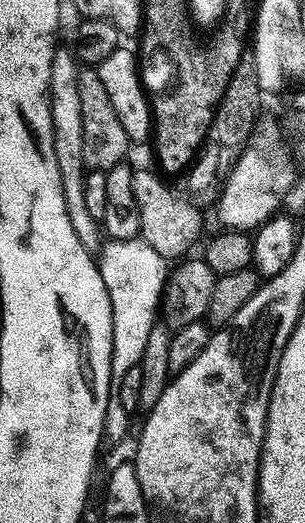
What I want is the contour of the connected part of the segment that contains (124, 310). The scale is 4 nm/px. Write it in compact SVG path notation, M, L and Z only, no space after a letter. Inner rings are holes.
M140 238L106 241L100 252L98 268L103 274L108 297L111 298L113 322L112 378L109 380L103 430L104 433L106 430L111 439L119 440L126 434L129 424L121 396L123 380L127 372L132 367L134 369L143 359L149 334L155 327L157 309L167 279L167 266L164 257L152 250L150 244Z

